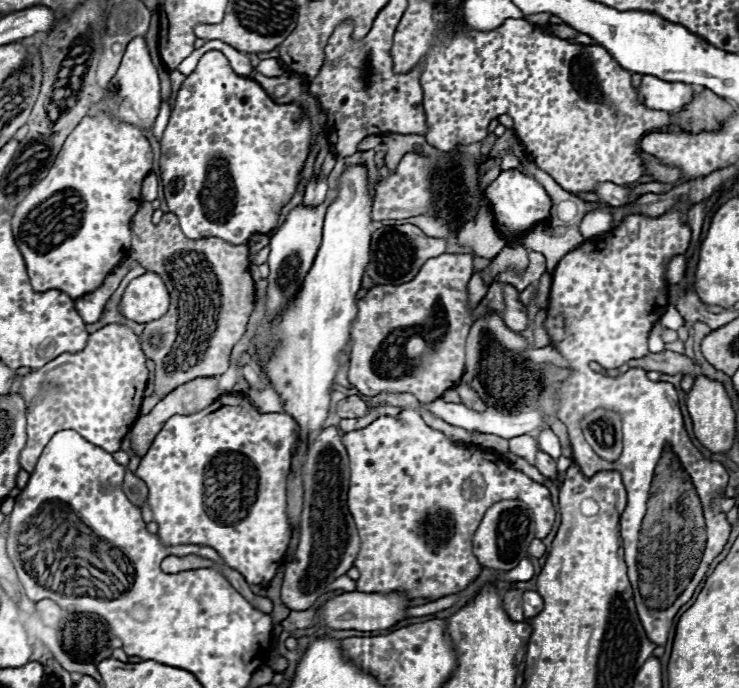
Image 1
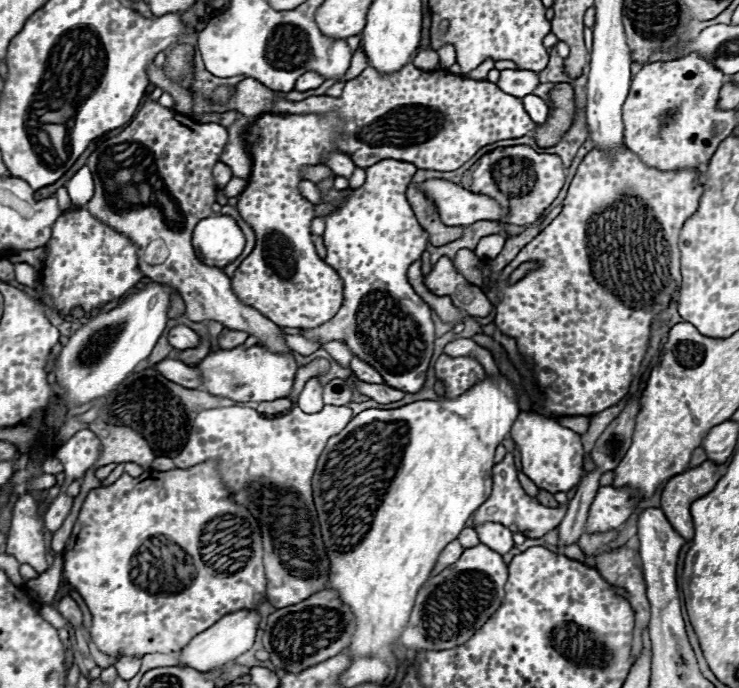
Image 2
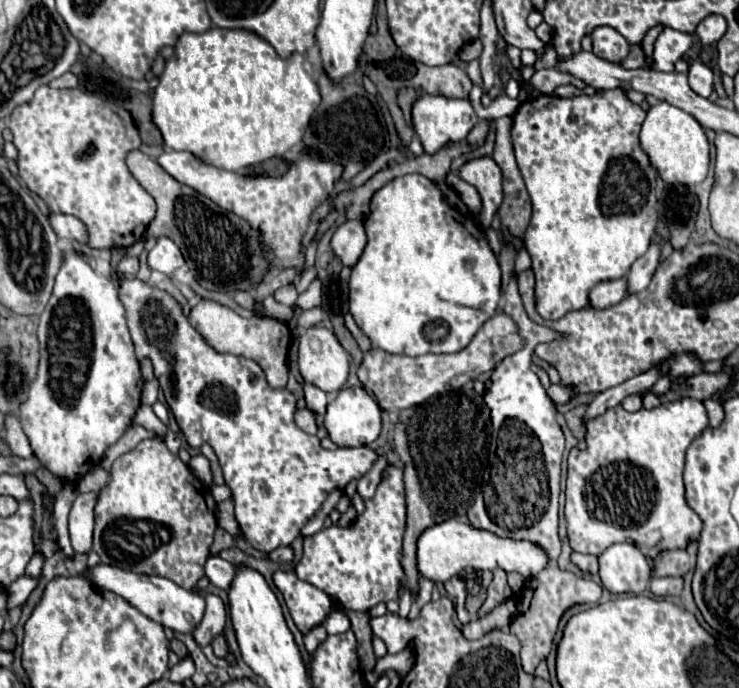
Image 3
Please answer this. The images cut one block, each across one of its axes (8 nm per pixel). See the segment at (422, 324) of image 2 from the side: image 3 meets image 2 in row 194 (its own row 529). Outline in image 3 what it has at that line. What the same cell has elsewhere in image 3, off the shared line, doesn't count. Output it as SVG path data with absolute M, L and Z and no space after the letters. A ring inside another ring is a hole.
M388 464L388 474L380 480L376 494L364 500L364 512L356 516L356 520L348 528L322 528L314 536L304 540L304 554L296 564L294 572L300 580L308 580L316 588L324 590L336 602L340 602L348 610L370 610L378 602L388 602L400 598L400 588L406 584L406 574L402 570L402 536L406 530L406 502L404 502L404 482L402 468L396 464Z

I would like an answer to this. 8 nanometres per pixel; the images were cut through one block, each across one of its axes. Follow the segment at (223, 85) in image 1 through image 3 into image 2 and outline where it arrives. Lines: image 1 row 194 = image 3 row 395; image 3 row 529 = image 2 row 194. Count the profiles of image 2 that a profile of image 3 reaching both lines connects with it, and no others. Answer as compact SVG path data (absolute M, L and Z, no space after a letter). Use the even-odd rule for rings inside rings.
M328 112L328 114L262 114L258 116L250 126L246 126L244 130L244 142L246 146L250 148L250 154L252 154L252 172L250 172L250 178L248 178L248 184L244 188L244 192L238 196L238 212L240 216L246 220L246 224L252 226L254 234L256 234L256 246L254 250L250 252L250 256L246 260L242 260L242 264L236 268L234 272L234 278L232 278L232 290L234 294L246 304L246 306L252 306L256 308L258 312L262 312L266 318L270 318L274 324L282 326L282 328L316 328L324 322L328 322L336 312L338 308L342 306L342 290L344 290L344 284L340 280L340 276L336 274L336 270L332 270L324 260L318 258L316 250L314 250L314 242L312 242L312 234L310 234L310 222L316 218L316 204L308 202L300 190L298 190L298 184L304 180L302 178L302 170L306 166L318 166L318 164L324 164L324 160L328 158L328 154L332 152L338 152L336 148L336 140L338 140L338 134L340 134L340 128L342 128L342 118L336 114L336 112Z

